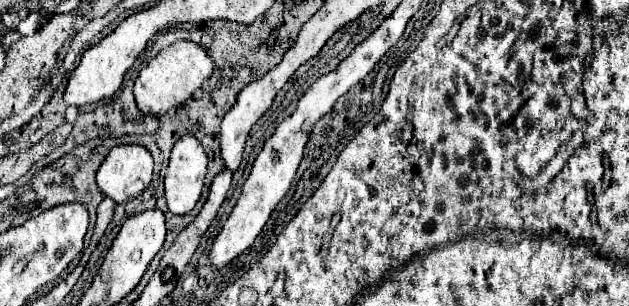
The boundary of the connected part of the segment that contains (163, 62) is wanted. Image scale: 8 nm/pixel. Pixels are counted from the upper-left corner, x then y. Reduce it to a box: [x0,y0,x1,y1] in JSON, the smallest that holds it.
[134,41,214,115]

